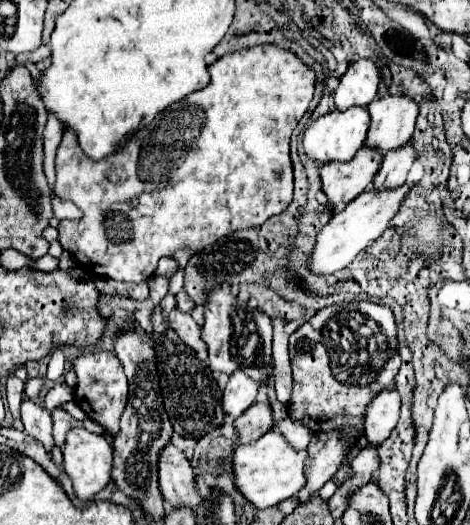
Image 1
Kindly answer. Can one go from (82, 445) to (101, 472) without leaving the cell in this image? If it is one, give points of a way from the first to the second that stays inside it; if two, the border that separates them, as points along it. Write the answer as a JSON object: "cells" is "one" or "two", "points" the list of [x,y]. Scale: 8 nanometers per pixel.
{"cells":"one","points":[[88,461]]}

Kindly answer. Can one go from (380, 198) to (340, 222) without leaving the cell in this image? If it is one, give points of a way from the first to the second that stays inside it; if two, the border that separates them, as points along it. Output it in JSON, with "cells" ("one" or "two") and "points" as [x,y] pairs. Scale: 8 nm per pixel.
{"cells":"one","points":[[353,213]]}

